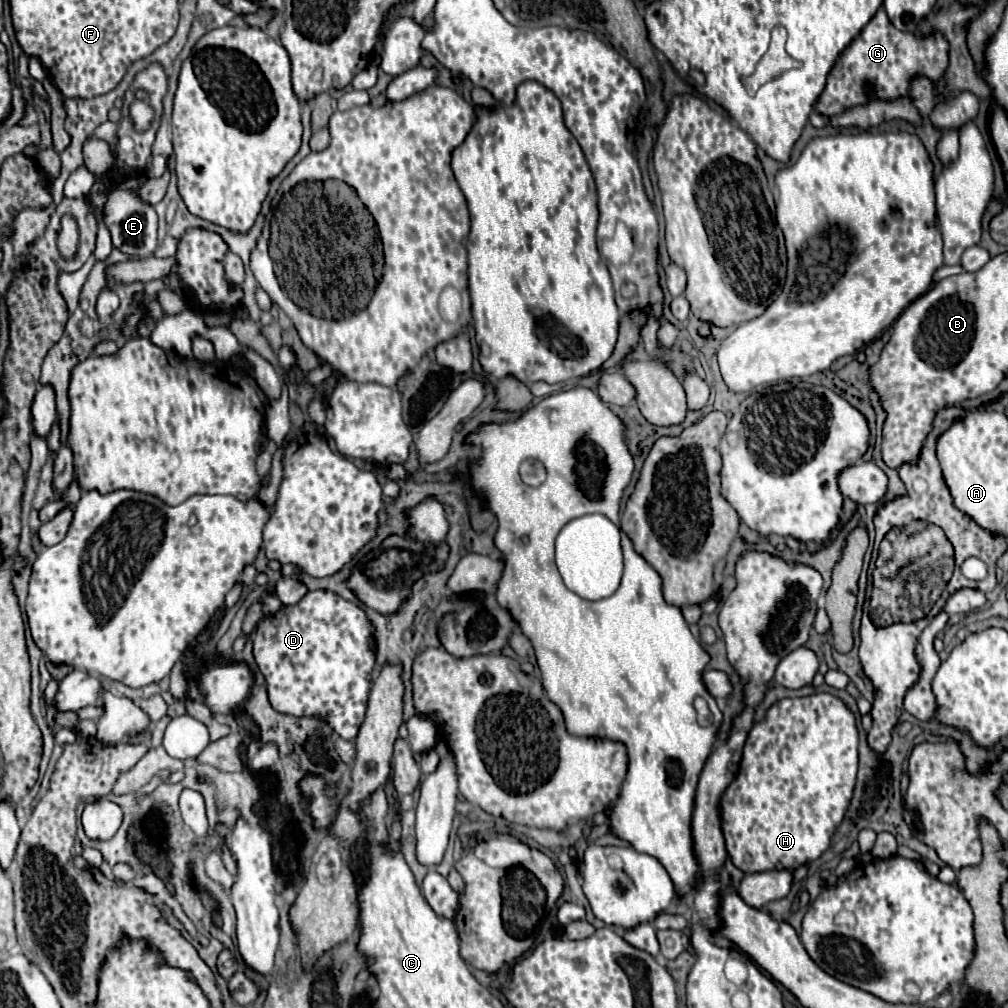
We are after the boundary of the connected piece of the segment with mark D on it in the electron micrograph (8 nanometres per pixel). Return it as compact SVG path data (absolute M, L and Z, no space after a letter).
M328 590L308 592L298 604L282 606L276 614L264 616L254 630L254 660L266 678L270 704L284 714L318 716L338 736L348 740L348 726L360 726L362 716L366 714L372 668L376 664L372 638L374 628L364 610L358 604L348 602Z

